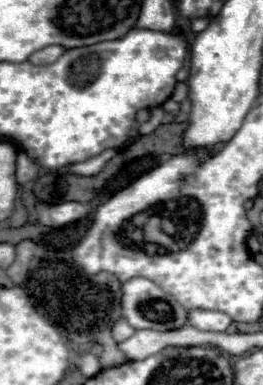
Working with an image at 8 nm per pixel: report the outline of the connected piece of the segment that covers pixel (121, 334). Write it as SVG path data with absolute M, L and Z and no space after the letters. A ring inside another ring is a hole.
M119 319L119 321L113 325L113 339L115 339L117 343L129 339L133 333L135 333L135 329L131 329L131 325L127 325L125 319Z

